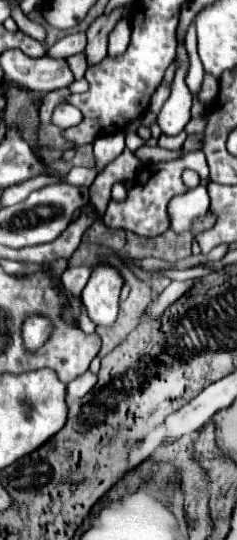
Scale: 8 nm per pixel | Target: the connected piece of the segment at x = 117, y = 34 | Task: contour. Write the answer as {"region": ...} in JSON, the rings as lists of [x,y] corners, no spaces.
{"region":[[[120,21],[120,25],[116,25],[116,29],[110,33],[110,41],[108,41],[108,53],[110,55],[120,55],[124,53],[124,49],[130,43],[130,21]]]}

